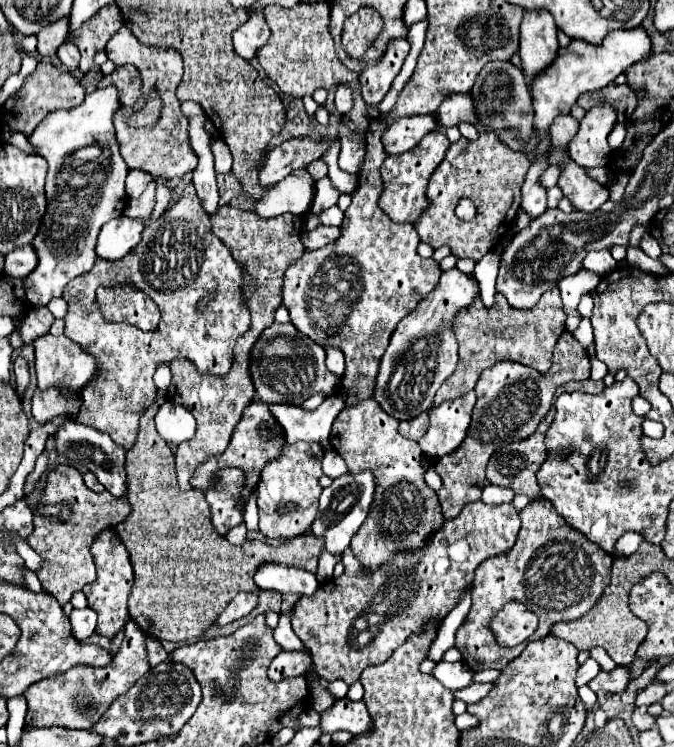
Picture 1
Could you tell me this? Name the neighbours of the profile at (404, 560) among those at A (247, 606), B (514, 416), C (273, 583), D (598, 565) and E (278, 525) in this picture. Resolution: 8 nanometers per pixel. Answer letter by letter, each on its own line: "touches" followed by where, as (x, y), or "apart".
A: apart
B: touches (462, 509)
C: touches (311, 594)
D: touches (498, 554)
E: apart

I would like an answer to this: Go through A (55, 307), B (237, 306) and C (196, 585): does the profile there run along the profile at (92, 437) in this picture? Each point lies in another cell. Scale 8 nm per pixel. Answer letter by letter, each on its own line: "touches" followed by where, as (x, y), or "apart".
A: apart
B: touches (100, 432)
C: touches (127, 474)

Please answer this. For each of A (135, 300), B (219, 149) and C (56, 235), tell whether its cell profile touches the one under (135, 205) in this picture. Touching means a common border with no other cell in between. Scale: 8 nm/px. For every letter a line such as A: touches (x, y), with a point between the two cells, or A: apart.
A: apart
B: apart
C: touches (124, 205)

